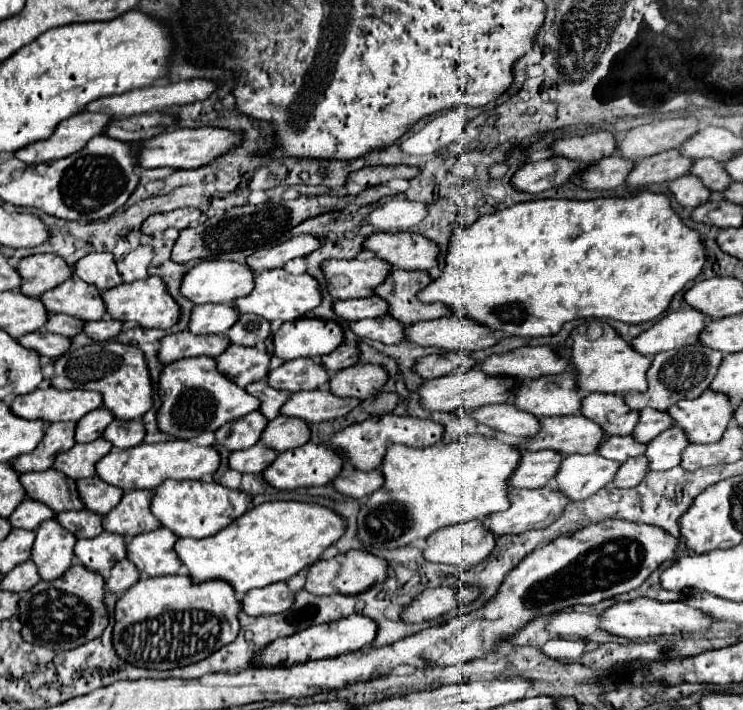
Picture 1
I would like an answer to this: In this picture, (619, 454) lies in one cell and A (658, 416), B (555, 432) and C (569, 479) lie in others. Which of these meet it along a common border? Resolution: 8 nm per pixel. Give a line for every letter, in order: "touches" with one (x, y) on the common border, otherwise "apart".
A: touches (638, 439)
B: touches (601, 444)
C: touches (608, 458)

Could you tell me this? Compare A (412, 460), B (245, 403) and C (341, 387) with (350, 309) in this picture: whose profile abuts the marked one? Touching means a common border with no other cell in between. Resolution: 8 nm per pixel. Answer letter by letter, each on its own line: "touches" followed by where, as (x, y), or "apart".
A: apart
B: apart
C: apart

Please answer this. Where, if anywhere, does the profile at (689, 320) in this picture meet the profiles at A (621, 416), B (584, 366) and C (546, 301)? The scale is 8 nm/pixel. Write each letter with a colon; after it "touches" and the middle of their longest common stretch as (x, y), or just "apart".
A: apart
B: touches (638, 351)
C: touches (659, 317)

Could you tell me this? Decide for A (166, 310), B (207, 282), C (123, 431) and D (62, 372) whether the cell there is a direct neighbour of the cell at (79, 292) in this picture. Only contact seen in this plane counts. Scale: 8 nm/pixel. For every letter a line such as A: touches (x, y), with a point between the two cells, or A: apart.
A: touches (104, 303)
B: apart
C: apart
D: apart

